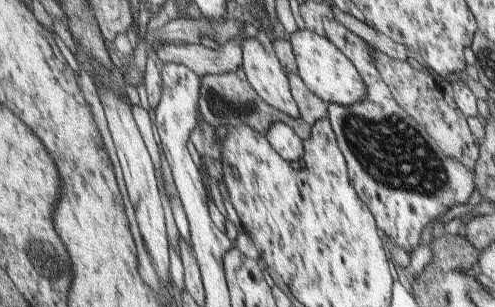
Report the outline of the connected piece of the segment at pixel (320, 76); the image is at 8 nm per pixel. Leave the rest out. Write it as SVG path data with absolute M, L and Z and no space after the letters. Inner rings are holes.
M309 29L297 30L290 35L290 46L296 63L297 74L305 87L326 104L350 106L365 98L367 86L356 66L325 36Z

